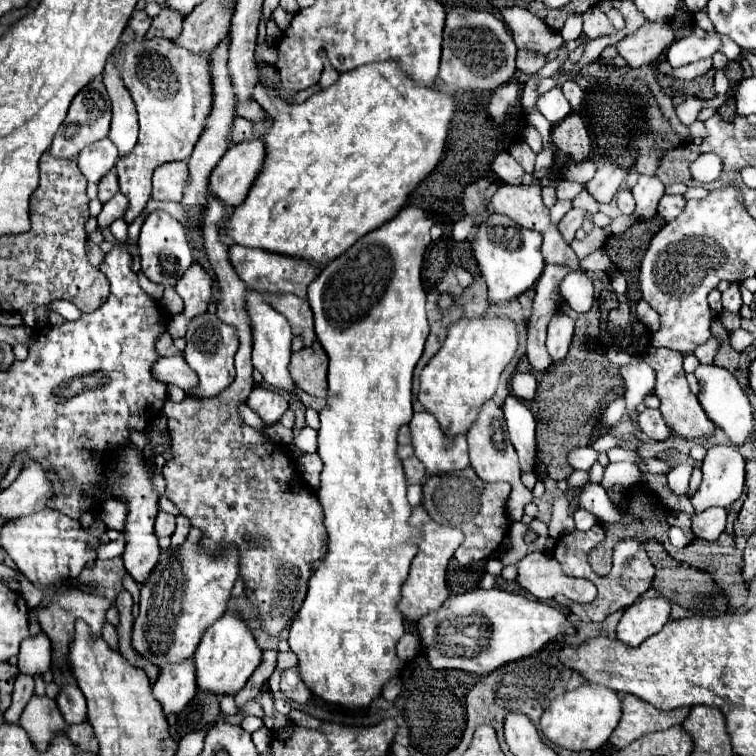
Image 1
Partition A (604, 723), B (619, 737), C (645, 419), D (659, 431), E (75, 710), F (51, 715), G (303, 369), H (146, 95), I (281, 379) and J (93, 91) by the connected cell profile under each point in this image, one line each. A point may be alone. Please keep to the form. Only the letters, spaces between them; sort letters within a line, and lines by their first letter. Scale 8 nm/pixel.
A
B
C D
E
F
G
H
I
J

